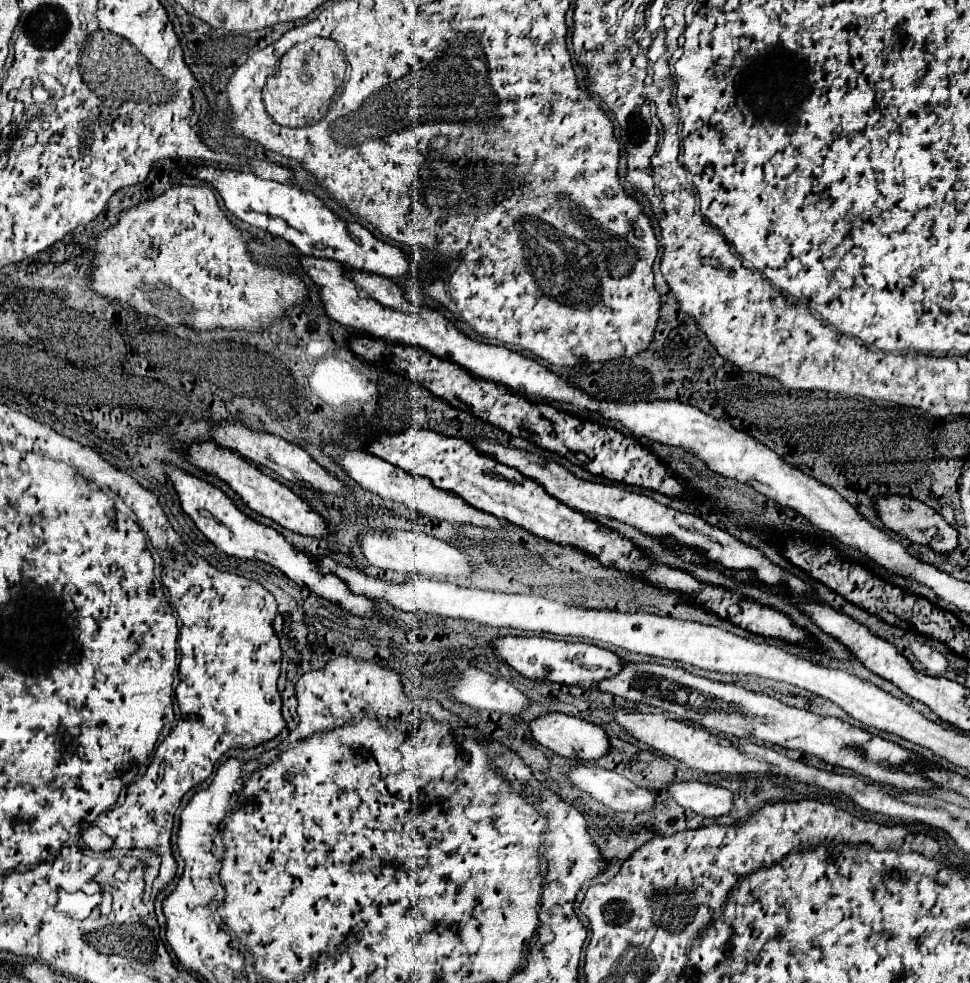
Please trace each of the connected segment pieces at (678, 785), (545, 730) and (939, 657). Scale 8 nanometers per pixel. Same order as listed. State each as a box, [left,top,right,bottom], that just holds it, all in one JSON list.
[[667,780,733,818],[529,712,609,760],[911,640,951,676]]

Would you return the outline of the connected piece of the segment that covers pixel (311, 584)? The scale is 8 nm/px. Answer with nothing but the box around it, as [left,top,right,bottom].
[165,466,377,616]

